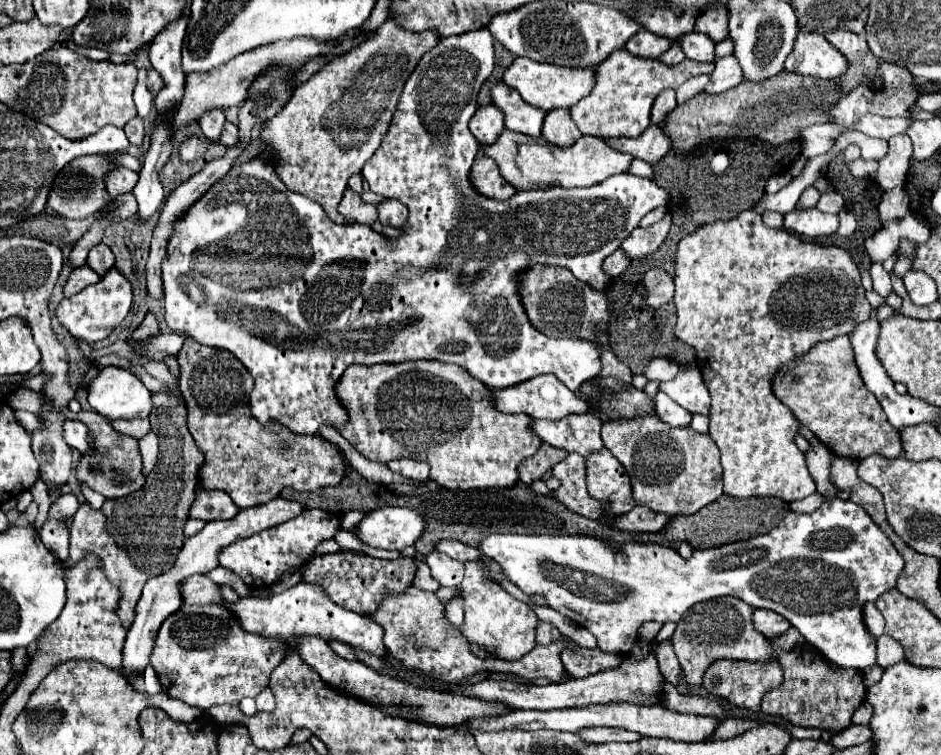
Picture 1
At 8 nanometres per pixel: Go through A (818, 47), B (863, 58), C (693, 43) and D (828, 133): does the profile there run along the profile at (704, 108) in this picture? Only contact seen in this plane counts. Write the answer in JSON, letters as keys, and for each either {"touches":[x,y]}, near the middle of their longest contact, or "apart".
{"A":{"touches":[810,75]},"B":{"touches":[840,87]},"C":"apart","D":{"touches":[812,125]}}

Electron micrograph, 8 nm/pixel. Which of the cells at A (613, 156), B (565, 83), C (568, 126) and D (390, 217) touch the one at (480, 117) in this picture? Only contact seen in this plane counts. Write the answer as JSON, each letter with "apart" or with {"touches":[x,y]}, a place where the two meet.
{"A":{"touches":[495,140]},"B":"apart","C":"apart","D":"apart"}

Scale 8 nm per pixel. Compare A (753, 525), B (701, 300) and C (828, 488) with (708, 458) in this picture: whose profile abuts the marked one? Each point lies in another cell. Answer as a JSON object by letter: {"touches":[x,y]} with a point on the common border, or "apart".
{"A":{"touches":[698,510]},"B":{"touches":[719,460]},"C":"apart"}

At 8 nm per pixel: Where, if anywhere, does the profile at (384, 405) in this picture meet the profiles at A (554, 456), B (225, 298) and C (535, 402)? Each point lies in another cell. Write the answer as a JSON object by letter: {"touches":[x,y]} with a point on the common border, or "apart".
{"A":{"touches":[526,458]},"B":{"touches":[396,363]},"C":{"touches":[509,411]}}

